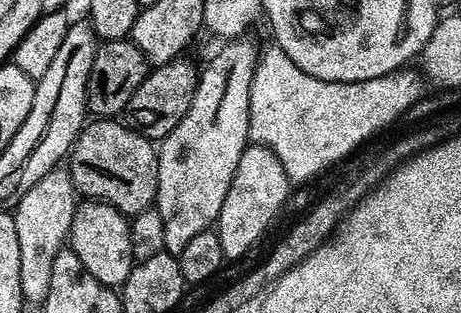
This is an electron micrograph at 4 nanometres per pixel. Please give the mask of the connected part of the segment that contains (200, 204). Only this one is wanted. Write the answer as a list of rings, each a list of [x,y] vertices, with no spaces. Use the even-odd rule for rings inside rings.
[[[238,37],[233,41],[223,43],[226,44],[219,49],[218,55],[212,56],[211,59],[207,61],[206,68],[204,66],[201,68],[198,84],[196,85],[196,93],[192,97],[192,105],[188,105],[188,113],[184,113],[180,125],[176,125],[176,129],[172,129],[172,133],[168,133],[163,137],[156,147],[158,152],[158,197],[156,200],[156,209],[160,213],[160,221],[164,221],[164,248],[175,257],[184,249],[184,245],[188,245],[188,241],[192,241],[192,237],[209,231],[215,226],[218,214],[220,213],[220,205],[224,205],[224,197],[228,197],[228,185],[232,185],[232,177],[236,173],[236,165],[240,165],[240,153],[244,153],[244,149],[251,142],[248,101],[250,100],[252,73],[258,64],[260,47],[259,44],[254,44],[253,41],[250,40],[250,37]]]

